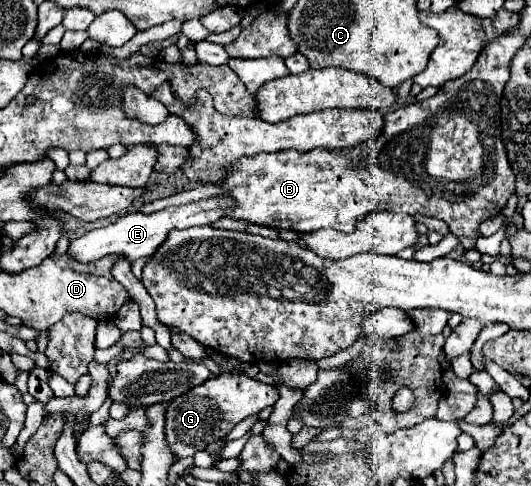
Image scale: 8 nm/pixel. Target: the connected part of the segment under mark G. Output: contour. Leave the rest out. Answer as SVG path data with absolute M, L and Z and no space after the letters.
M244 372L212 376L204 384L188 390L168 404L164 426L166 442L178 458L194 456L196 452L206 450L208 444L222 440L238 422L272 406L276 400L278 390L272 384L262 384Z

